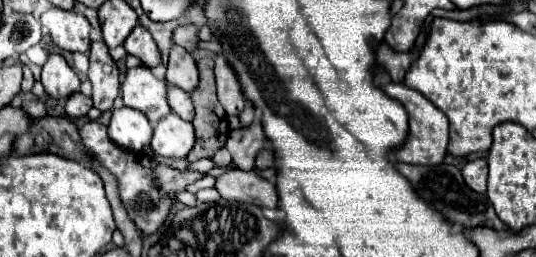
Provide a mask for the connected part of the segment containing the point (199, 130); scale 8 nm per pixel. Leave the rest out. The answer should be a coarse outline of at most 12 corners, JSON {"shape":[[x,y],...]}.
{"shape":[[197,57],[195,147],[187,161],[213,157],[229,135],[215,93],[213,59]]}

